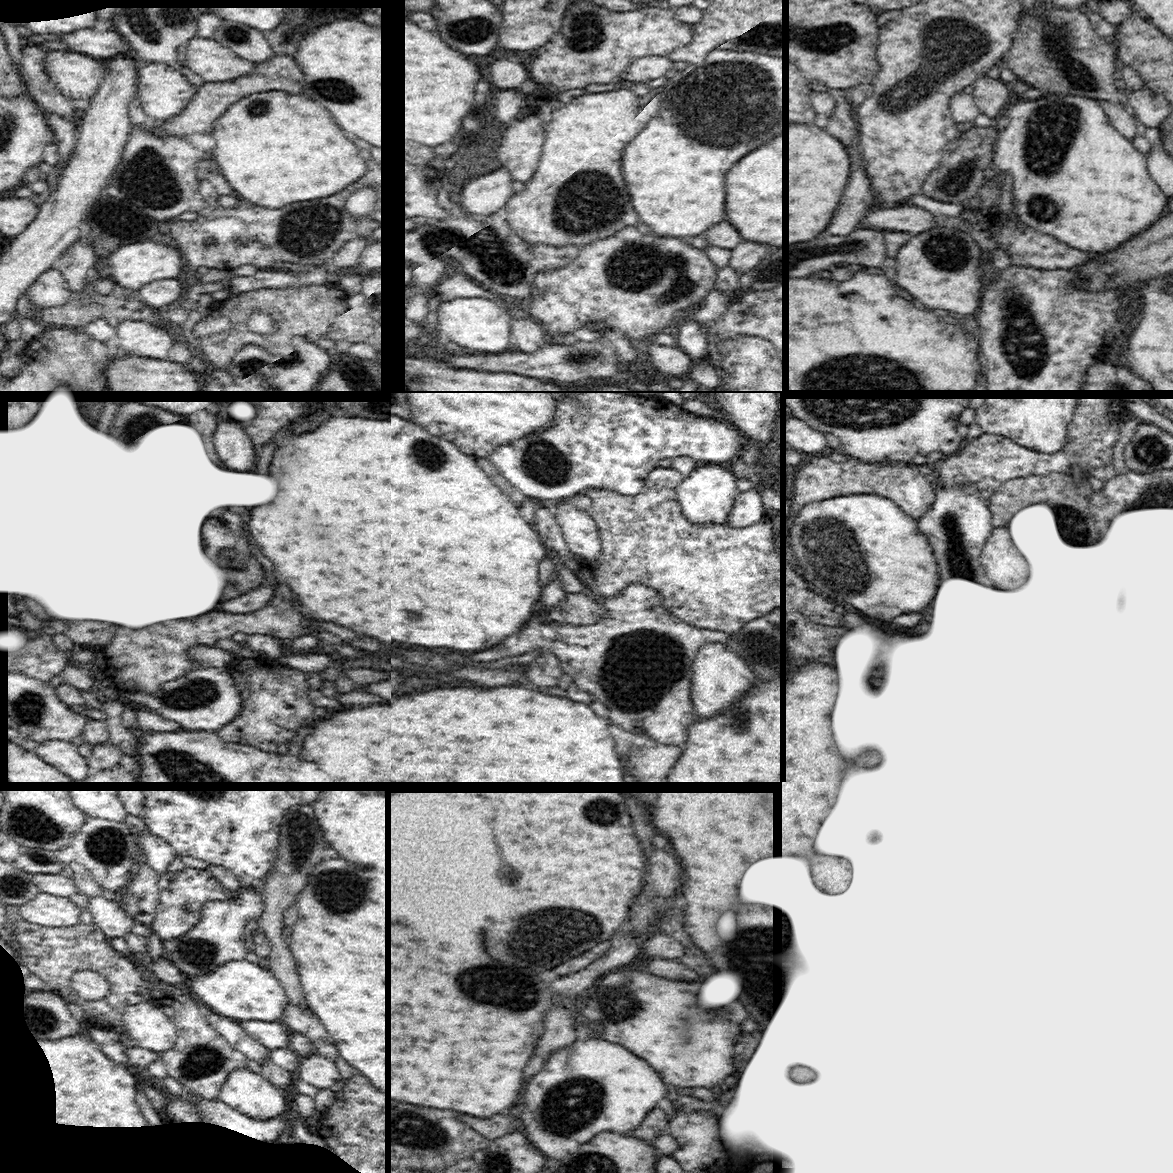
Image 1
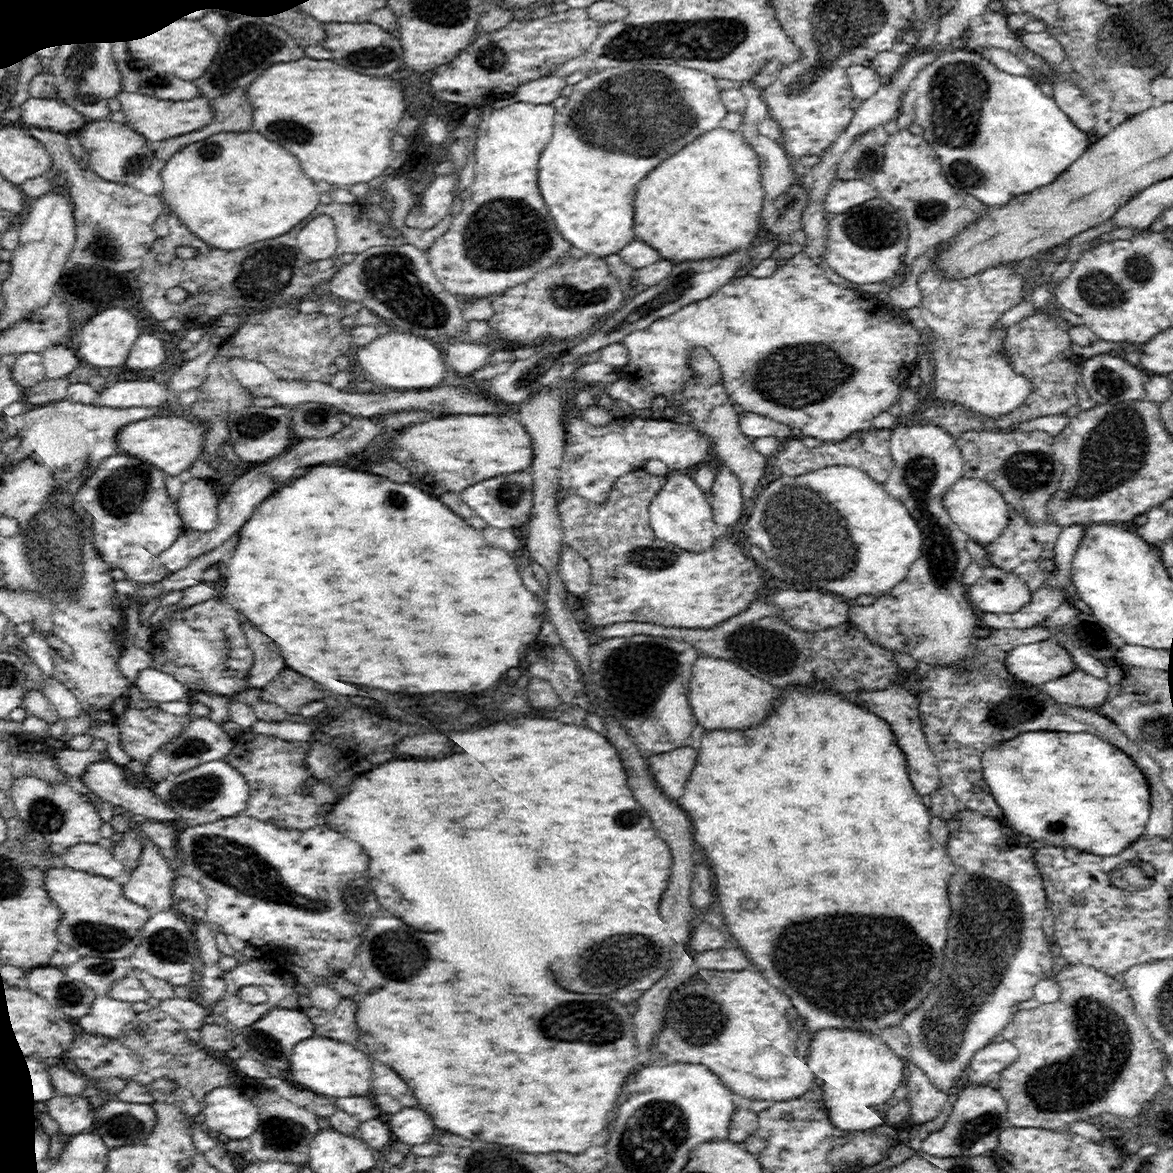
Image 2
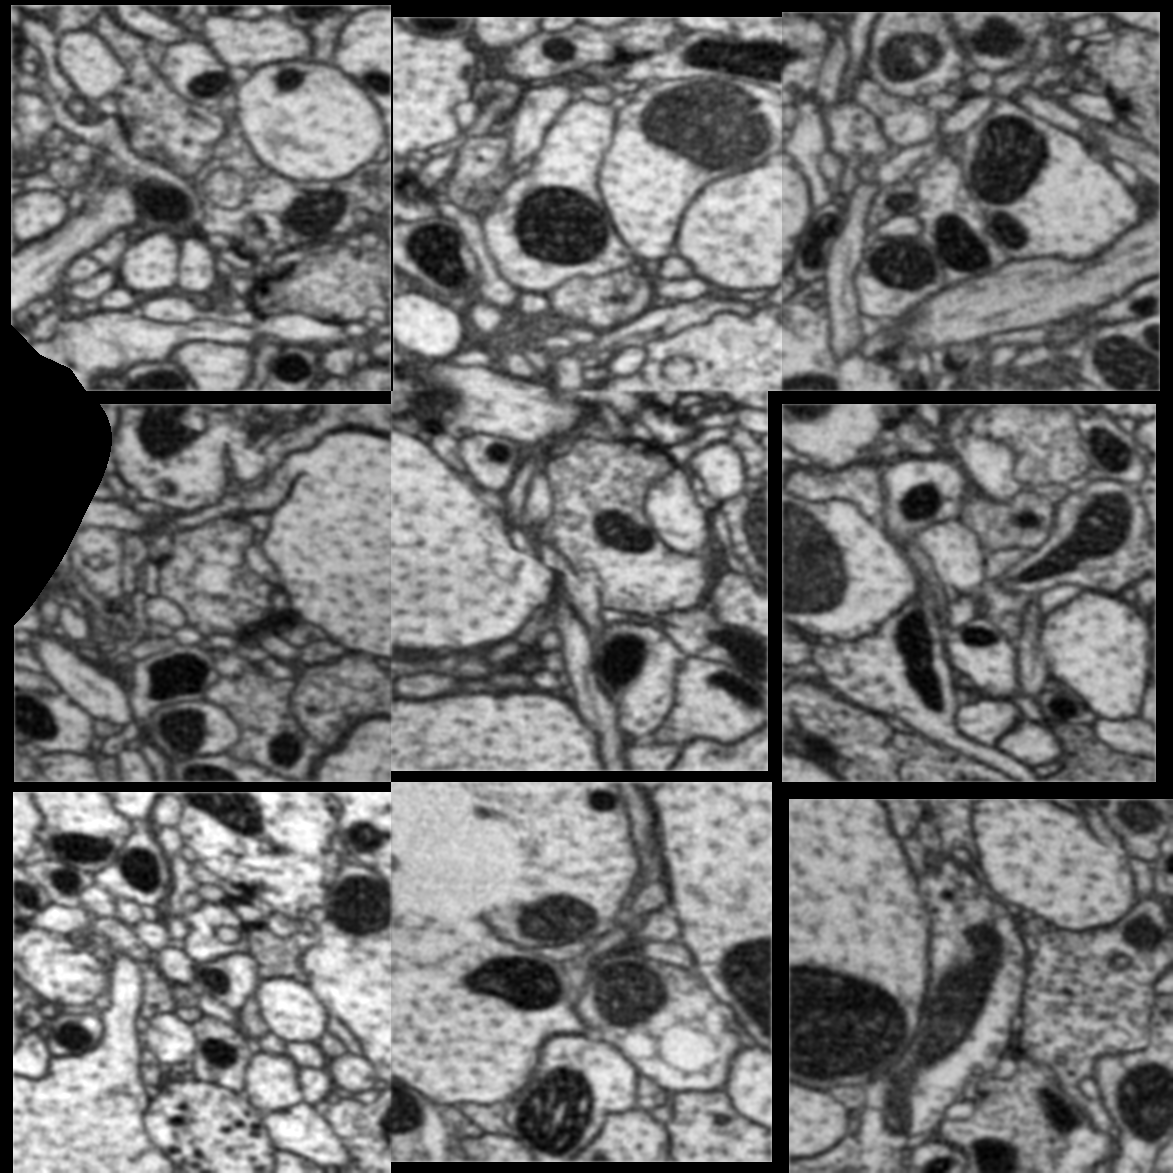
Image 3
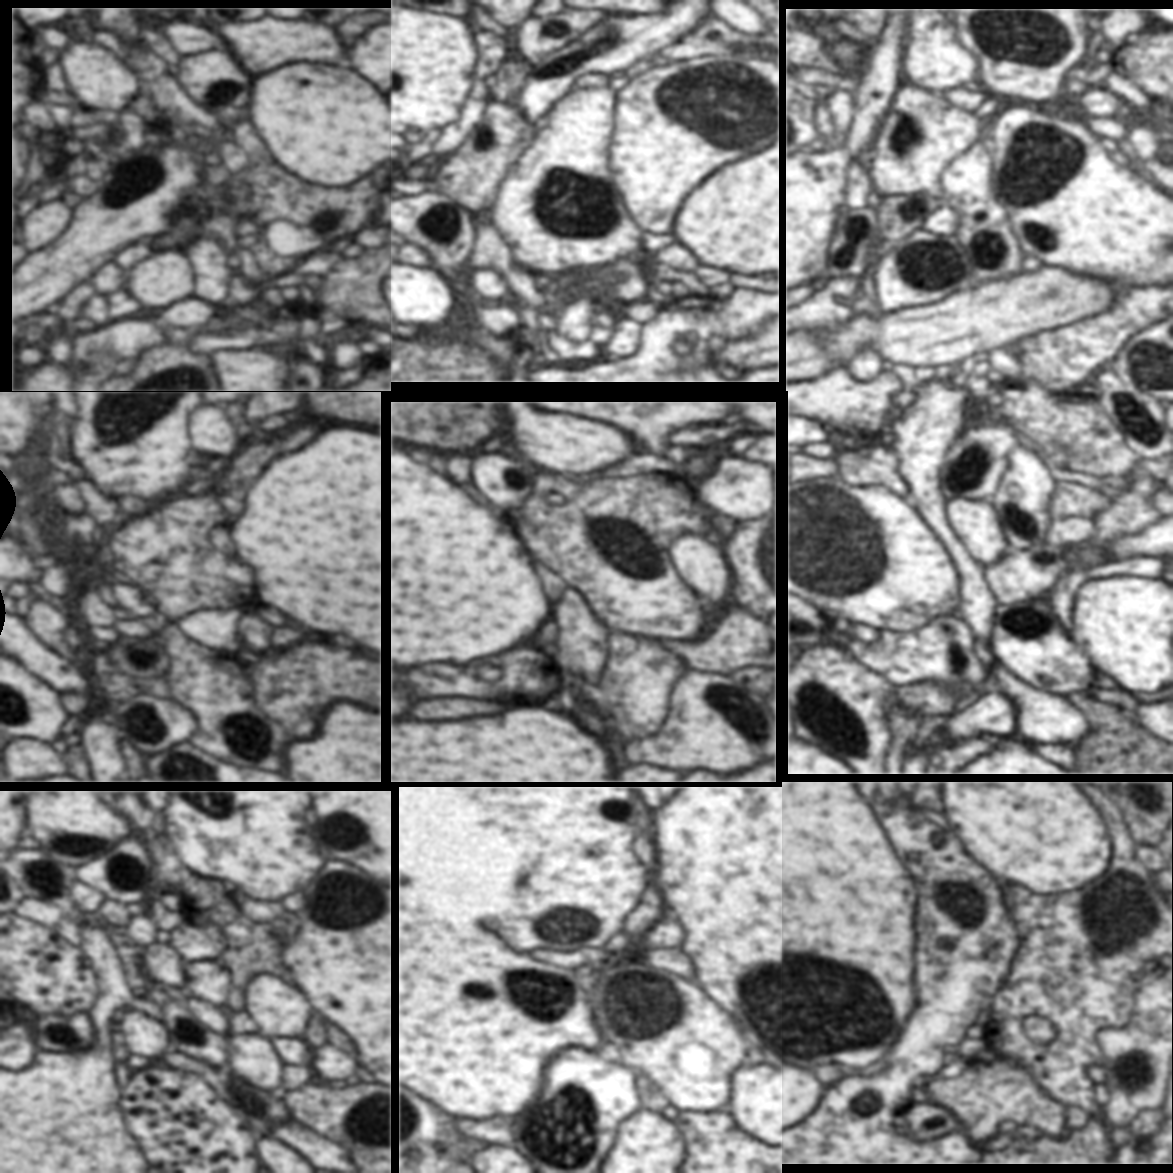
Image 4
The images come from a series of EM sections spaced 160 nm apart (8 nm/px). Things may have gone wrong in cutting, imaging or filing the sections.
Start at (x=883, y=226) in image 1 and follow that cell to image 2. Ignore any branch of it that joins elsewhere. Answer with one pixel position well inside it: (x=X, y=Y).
(x=843, y=194)

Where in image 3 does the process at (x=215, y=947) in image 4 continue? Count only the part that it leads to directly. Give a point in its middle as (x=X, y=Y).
(x=202, y=944)

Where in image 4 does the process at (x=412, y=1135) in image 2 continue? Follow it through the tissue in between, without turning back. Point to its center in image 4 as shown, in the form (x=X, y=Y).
(x=332, y=1063)

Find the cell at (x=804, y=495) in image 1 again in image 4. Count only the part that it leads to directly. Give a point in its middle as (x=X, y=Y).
(x=881, y=467)

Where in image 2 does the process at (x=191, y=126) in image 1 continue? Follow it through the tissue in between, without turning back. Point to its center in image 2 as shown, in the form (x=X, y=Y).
(x=233, y=112)

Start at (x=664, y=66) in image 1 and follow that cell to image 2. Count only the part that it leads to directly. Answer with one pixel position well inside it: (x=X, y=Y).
(x=547, y=89)

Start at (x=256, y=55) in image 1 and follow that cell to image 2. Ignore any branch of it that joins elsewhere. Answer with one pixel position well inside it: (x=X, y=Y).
(x=163, y=85)

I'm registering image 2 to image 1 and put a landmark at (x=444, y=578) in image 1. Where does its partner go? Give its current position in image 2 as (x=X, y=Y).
(x=432, y=621)

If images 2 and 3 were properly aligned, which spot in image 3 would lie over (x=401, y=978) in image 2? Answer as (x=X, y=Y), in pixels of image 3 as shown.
(x=359, y=929)

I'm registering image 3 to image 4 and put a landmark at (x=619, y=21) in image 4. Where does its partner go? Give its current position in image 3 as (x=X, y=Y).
(x=613, y=41)

